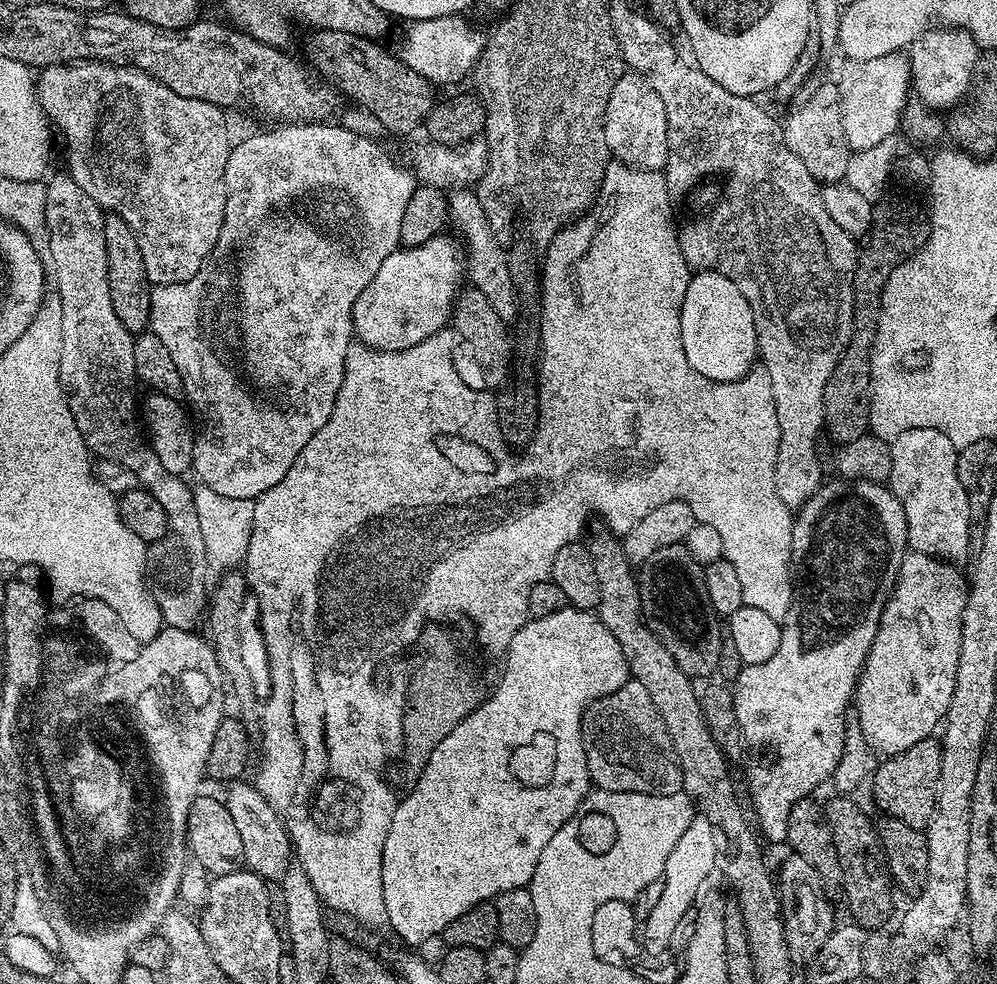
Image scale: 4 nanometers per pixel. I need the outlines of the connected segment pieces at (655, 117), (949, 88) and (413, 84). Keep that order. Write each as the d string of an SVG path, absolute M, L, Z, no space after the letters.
M625 74L616 79L614 90L608 99L606 114L604 115L604 129L606 130L606 146L609 153L619 163L629 164L631 168L659 172L668 160L668 123L666 122L666 106L662 106L662 98L658 98L650 82L639 74Z
M928 26L912 41L907 53L912 67L912 88L919 103L933 110L951 110L969 95L972 69L981 55L974 37L955 26Z
M315 29L310 35L306 42L307 63L368 110L386 131L406 136L423 127L436 103L435 87L426 78L403 67L397 55L385 52L371 37L324 29Z

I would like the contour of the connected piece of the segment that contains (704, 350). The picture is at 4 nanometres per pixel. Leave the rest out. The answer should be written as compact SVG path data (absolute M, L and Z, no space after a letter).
M700 270L689 279L686 298L682 298L682 350L692 369L716 384L741 380L747 372L752 371L758 360L754 314L750 310L750 302L742 298L742 290L738 290L730 278L717 272Z

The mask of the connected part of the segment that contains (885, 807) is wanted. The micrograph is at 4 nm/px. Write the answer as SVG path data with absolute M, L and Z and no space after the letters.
M936 738L914 742L910 750L902 750L895 756L881 759L870 777L872 796L881 808L879 811L906 822L906 826L921 830L927 828L936 809L938 774L942 774L942 749L940 740Z

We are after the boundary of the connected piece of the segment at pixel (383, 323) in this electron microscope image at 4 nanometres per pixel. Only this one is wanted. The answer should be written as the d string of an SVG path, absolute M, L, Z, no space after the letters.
M448 234L435 236L417 248L392 252L378 266L378 274L352 307L352 331L359 343L383 352L401 352L449 327L452 306L462 288L460 279L466 276L461 245L453 240Z

